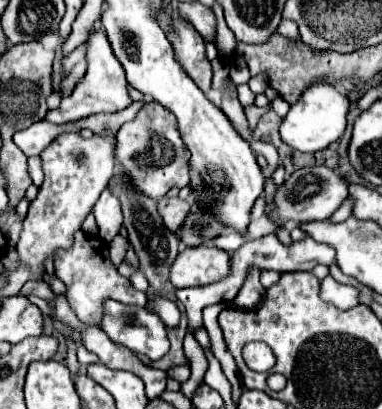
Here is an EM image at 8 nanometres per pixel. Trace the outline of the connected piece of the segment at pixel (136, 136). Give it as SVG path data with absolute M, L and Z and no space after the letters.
M155 100L147 102L137 112L135 120L125 122L117 132L115 162L123 168L123 174L131 180L135 190L151 200L163 198L173 186L183 188L189 184L189 158L175 116Z

